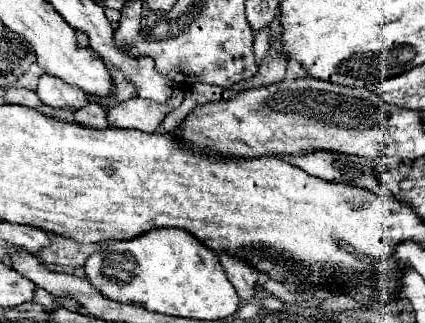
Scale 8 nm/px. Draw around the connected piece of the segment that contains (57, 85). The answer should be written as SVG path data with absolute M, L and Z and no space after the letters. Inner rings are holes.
M50 74L40 76L36 94L46 106L52 106L52 108L78 110L78 108L88 104L88 94L86 92L82 92L80 88L68 86L62 80L58 80L58 78L50 76Z

